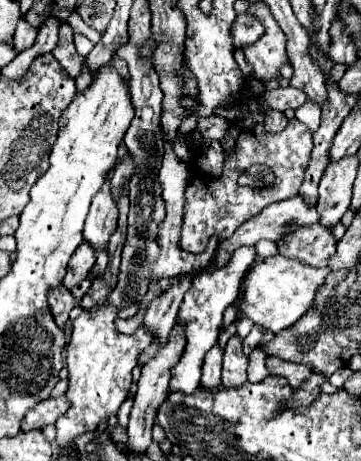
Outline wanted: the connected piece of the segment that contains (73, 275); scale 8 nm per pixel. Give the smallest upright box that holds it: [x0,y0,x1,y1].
[63,242,95,288]

